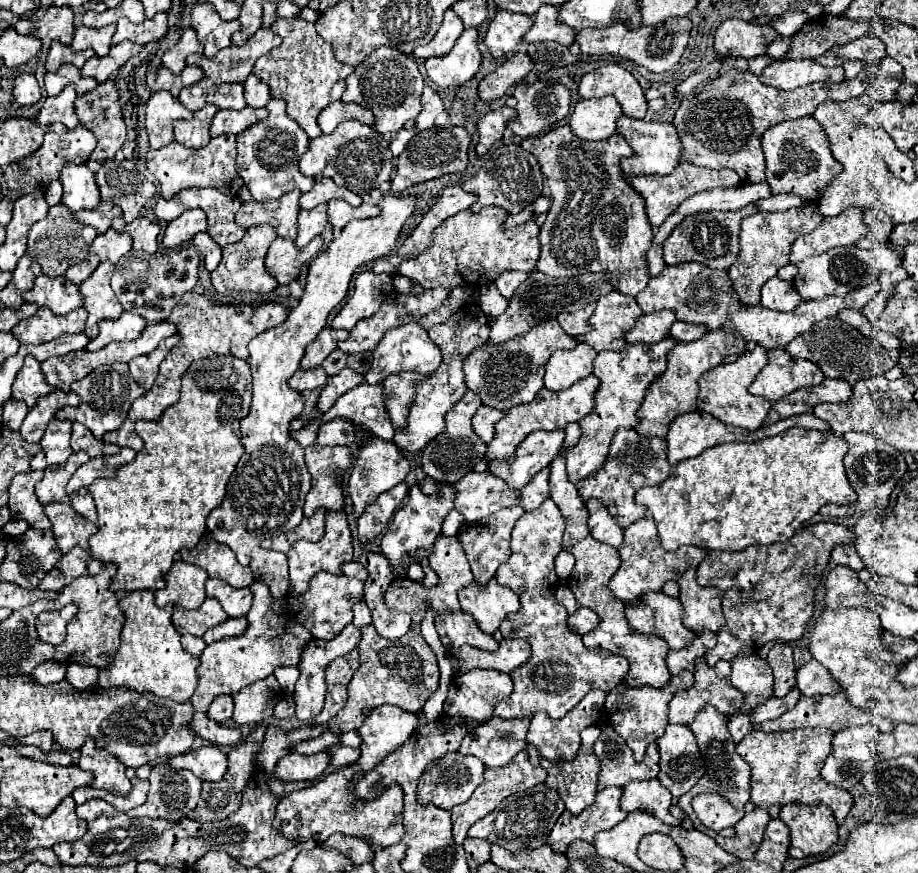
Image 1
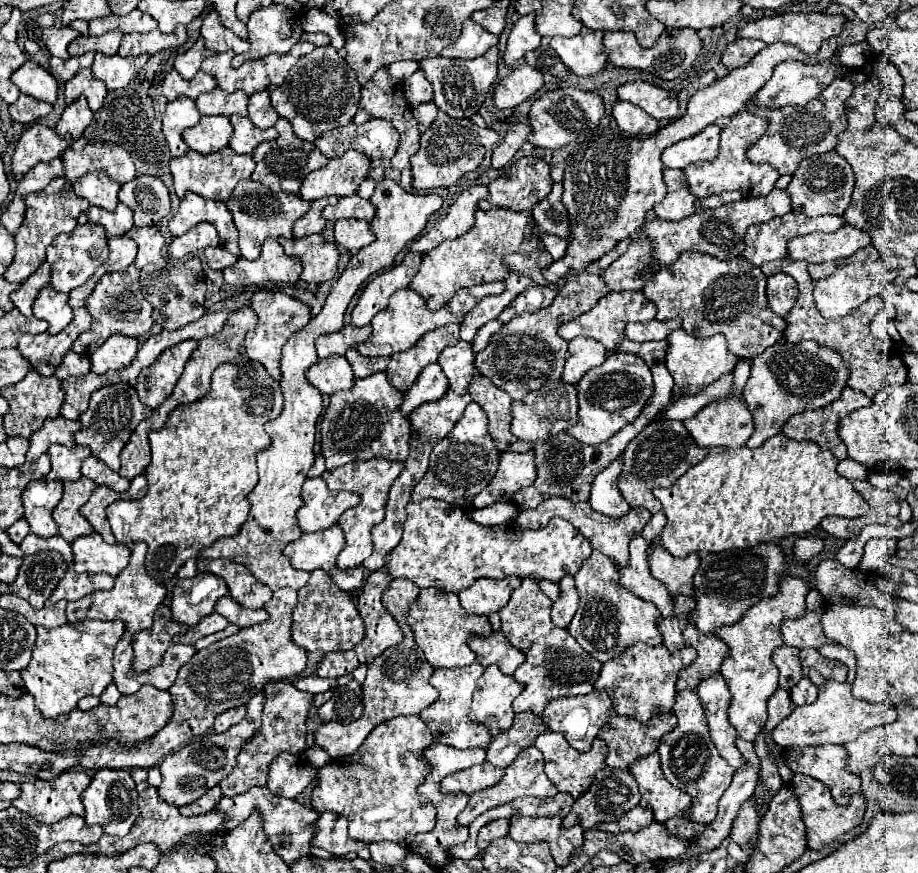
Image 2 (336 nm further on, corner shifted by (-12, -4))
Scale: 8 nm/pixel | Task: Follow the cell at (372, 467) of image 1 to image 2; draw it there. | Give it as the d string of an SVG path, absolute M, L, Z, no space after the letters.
M373 373L365 379L355 379L353 387L347 391L337 391L331 395L331 403L323 413L321 421L321 453L325 457L327 469L335 469L337 463L351 463L359 459L377 459L383 457L387 461L401 461L405 463L409 457L409 435L411 425L409 421L397 411L403 393L389 385L385 373Z

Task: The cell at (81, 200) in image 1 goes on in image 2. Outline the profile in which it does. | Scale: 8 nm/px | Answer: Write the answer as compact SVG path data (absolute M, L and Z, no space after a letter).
M103 171L87 173L81 179L77 179L77 183L73 183L73 191L79 197L87 199L89 205L95 205L95 207L101 207L107 211L115 211L115 207L119 203L119 199L117 199L119 189L121 189L121 185L113 183Z

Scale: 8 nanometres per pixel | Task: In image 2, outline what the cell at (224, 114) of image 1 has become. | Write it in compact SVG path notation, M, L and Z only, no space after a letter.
M231 115L229 119L233 125L233 137L229 141L229 147L237 153L251 153L259 143L277 137L275 129L257 129L247 117Z

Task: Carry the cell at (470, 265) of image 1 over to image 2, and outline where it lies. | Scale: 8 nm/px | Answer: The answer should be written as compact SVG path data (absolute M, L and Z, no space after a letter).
M479 209L475 213L475 225L471 227L469 233L465 233L453 241L445 241L439 247L435 247L433 251L423 255L419 273L413 277L409 287L425 299L425 303L431 311L437 311L461 287L473 287L473 285L487 283L487 281L503 281L509 273L509 269L505 267L505 261L503 261L503 257L507 253L541 251L537 235L525 243L525 227L529 227L533 223L535 223L535 219L531 217L529 211L517 213L517 211L509 211L509 209L489 209L489 211Z

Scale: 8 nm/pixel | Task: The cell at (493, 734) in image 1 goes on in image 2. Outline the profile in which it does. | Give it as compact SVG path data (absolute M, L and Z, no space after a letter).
M525 711L517 713L509 731L495 737L487 749L487 761L497 767L509 767L517 755L535 743L537 735L545 733L549 727L543 723L541 717Z

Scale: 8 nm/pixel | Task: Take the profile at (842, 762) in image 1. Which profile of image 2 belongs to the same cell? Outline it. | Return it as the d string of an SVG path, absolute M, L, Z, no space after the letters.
M883 727L863 731L855 741L845 743L845 749L847 749L847 771L849 773L861 773L865 769L871 769L885 755L889 755Z

